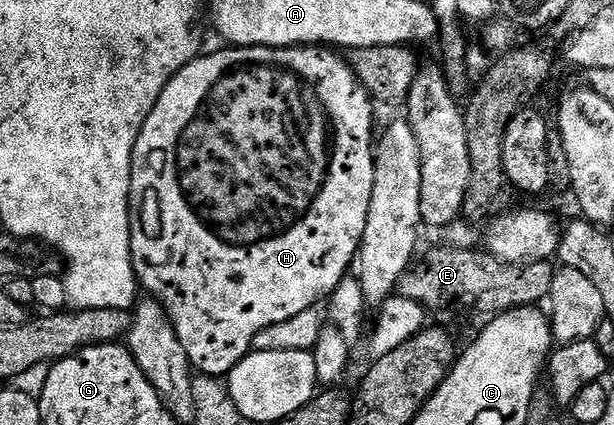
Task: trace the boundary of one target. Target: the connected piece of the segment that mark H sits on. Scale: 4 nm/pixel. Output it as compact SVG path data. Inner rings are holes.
M234 46L220 47L220 52L211 52L200 54L191 60L186 66L167 83L165 90L157 98L153 110L145 118L145 122L139 131L137 142L133 146L131 155L131 185L128 188L127 206L129 212L129 229L131 244L131 266L135 271L135 278L140 289L143 288L148 297L152 300L158 300L160 307L167 313L172 327L175 328L175 334L181 346L185 350L187 359L191 362L191 367L196 373L204 376L213 376L223 378L228 375L230 369L236 368L239 361L252 351L251 343L253 338L261 330L273 326L277 322L285 322L301 310L309 310L318 305L318 300L330 297L331 293L343 283L352 267L355 259L355 253L359 251L359 239L363 236L364 220L368 214L368 200L371 197L373 174L375 173L375 153L373 151L373 136L371 140L371 107L373 101L367 95L367 91L359 85L359 79L355 76L355 71L351 69L350 63L343 60L338 51L332 50L327 46L296 46L294 48L237 48Z

